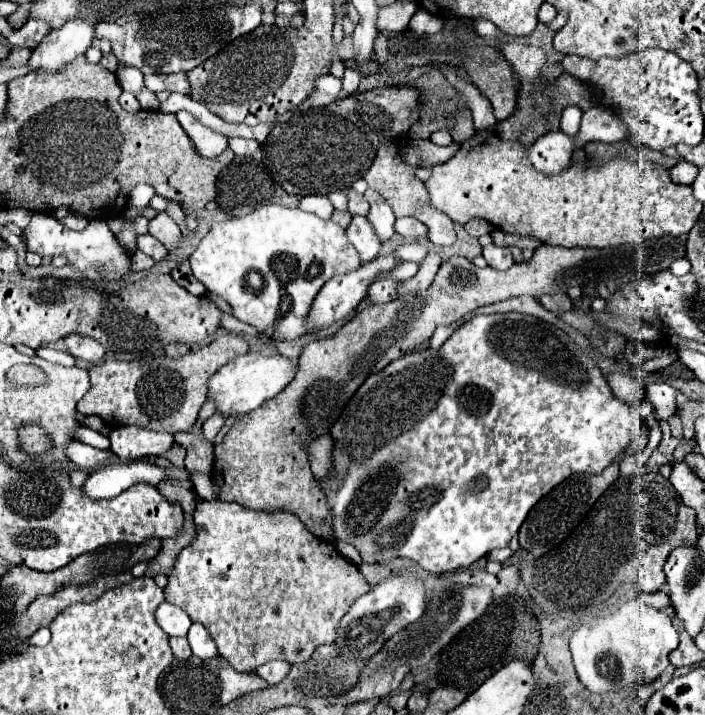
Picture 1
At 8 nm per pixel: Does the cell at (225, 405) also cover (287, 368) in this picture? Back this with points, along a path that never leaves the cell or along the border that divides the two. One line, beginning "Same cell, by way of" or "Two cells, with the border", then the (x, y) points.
Same cell, by way of (226, 404)

